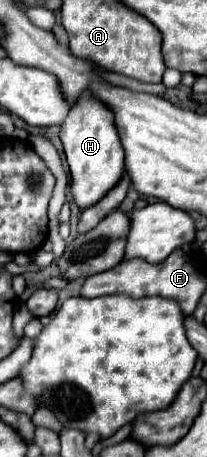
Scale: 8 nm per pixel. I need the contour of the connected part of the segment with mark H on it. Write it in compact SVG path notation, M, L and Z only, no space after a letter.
M84 93L70 109L60 131L60 139L72 175L72 201L78 205L78 209L88 209L106 197L106 193L118 185L124 173L124 149L114 125L114 113L104 103L100 105L94 95Z

